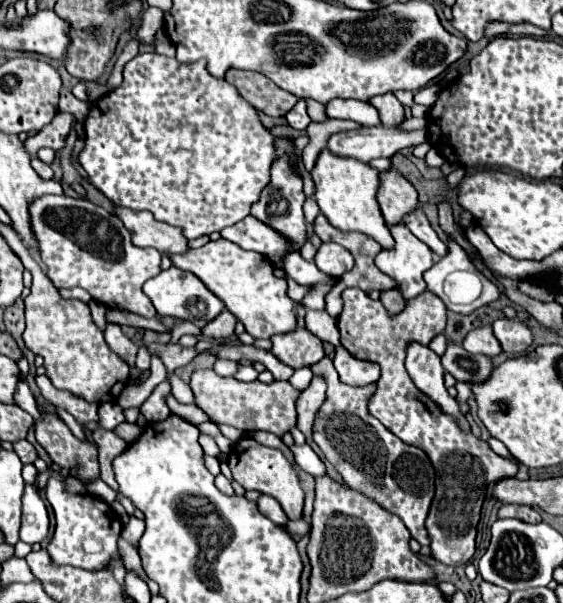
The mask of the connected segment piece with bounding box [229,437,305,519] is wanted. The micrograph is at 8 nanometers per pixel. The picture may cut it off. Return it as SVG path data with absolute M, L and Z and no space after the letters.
M243 437L239 443L233 445L233 449L229 453L229 467L231 467L233 479L239 485L243 485L245 489L257 489L265 495L275 497L281 503L281 507L289 519L299 519L303 515L305 493L299 485L295 469L291 467L291 463L285 459L285 455L279 449L265 447L265 445L257 443L253 437Z

